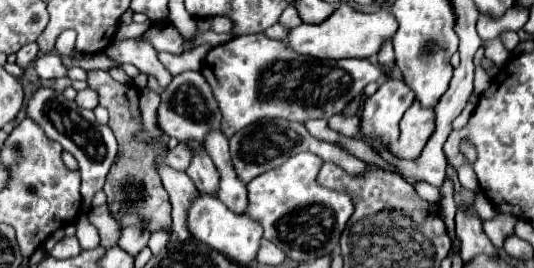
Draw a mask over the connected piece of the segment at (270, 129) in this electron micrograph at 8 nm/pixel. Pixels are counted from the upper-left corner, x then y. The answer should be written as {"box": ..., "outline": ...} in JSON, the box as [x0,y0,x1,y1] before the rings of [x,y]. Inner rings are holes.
{"box":[230,120,368,182],"outline":[[[264,120],[264,122],[256,122],[250,124],[246,128],[242,128],[240,132],[236,132],[230,138],[230,154],[232,154],[232,162],[234,168],[240,176],[240,180],[250,182],[256,176],[282,166],[288,158],[300,154],[300,152],[312,152],[318,154],[324,162],[334,162],[340,168],[344,168],[350,176],[362,176],[364,172],[368,172],[368,164],[362,162],[360,158],[352,156],[350,152],[346,152],[344,148],[336,146],[336,144],[328,144],[322,140],[316,140],[308,134],[308,130],[304,128],[304,124],[300,122],[290,122],[290,120]]]}

